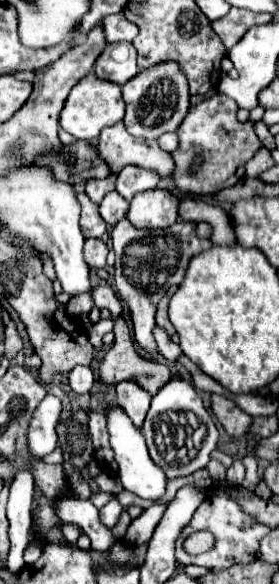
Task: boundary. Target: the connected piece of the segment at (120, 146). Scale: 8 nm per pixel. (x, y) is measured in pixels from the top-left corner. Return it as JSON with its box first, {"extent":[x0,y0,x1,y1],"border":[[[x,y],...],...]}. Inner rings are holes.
{"extent":[99,122,175,178],"border":[[[123,122],[103,128],[99,136],[99,156],[111,166],[113,174],[127,164],[137,164],[147,170],[155,170],[161,178],[171,176],[175,162],[169,152],[165,152],[155,140],[135,138],[127,132]]]}

